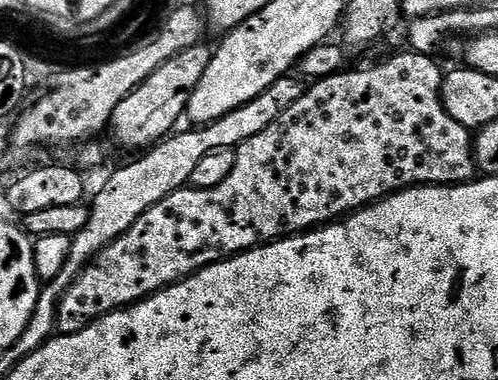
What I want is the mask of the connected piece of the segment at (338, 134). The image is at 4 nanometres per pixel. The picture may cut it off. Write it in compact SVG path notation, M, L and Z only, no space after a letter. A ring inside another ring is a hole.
M406 53L397 54L385 62L379 62L376 66L369 67L368 70L348 69L346 72L318 79L304 89L301 100L297 100L297 104L293 104L293 108L289 108L289 112L281 112L281 116L277 116L277 120L273 120L273 124L269 124L269 128L265 128L265 132L257 132L257 136L245 140L237 147L233 172L229 172L229 176L225 176L225 180L221 180L221 184L208 190L184 188L165 196L165 200L153 204L153 208L149 208L149 212L141 215L137 224L133 224L133 228L129 228L129 232L125 232L120 238L113 240L113 244L106 246L94 258L79 273L77 280L65 292L65 296L61 296L57 308L56 331L59 334L81 332L86 326L93 325L98 318L112 314L115 310L124 310L127 306L133 306L137 302L143 302L149 295L155 294L167 286L177 284L190 274L196 274L198 270L203 270L207 266L223 262L226 258L243 253L244 250L252 250L255 246L281 238L290 238L293 234L302 234L325 226L329 222L354 214L356 210L361 210L364 206L371 206L374 202L381 201L382 198L388 198L390 194L398 194L401 190L409 190L413 186L457 186L472 181L477 174L473 134L461 124L457 124L457 120L453 120L453 116L449 116L449 112L445 108L443 103L444 71L439 70L438 64L434 62L436 59L430 54Z

